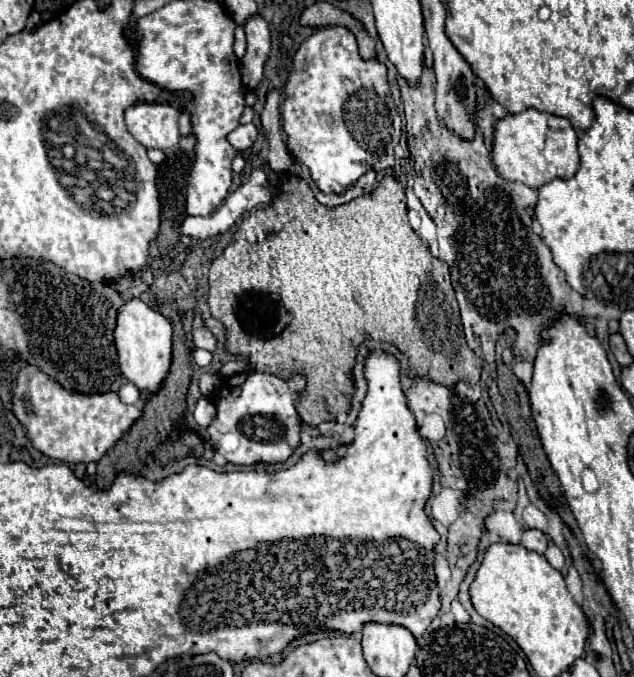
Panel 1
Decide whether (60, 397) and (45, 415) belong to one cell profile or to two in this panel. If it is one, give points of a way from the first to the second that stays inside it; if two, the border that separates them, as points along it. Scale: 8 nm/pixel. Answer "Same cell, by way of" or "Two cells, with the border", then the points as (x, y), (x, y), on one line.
Same cell, by way of (48, 406)

